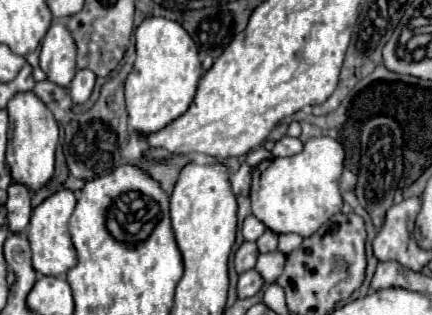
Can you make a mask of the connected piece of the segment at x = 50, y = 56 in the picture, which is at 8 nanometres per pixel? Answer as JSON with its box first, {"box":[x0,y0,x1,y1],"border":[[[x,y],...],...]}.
{"box":[40,21,76,85],"border":[[[54,21],[50,25],[40,49],[40,67],[56,85],[70,85],[76,73],[76,47],[64,21]]]}

